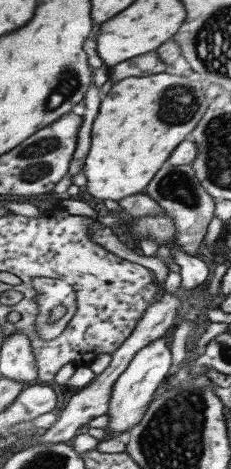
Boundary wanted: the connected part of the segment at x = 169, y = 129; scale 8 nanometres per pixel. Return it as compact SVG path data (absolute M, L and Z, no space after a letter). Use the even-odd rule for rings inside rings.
M168 73L152 74L144 78L124 78L116 82L100 102L98 116L92 123L92 140L82 171L86 177L86 192L100 201L114 200L117 203L122 198L143 193L152 176L176 149L178 142L183 142L196 126L209 101L209 98L204 98L198 82L190 82L182 76L170 76Z

